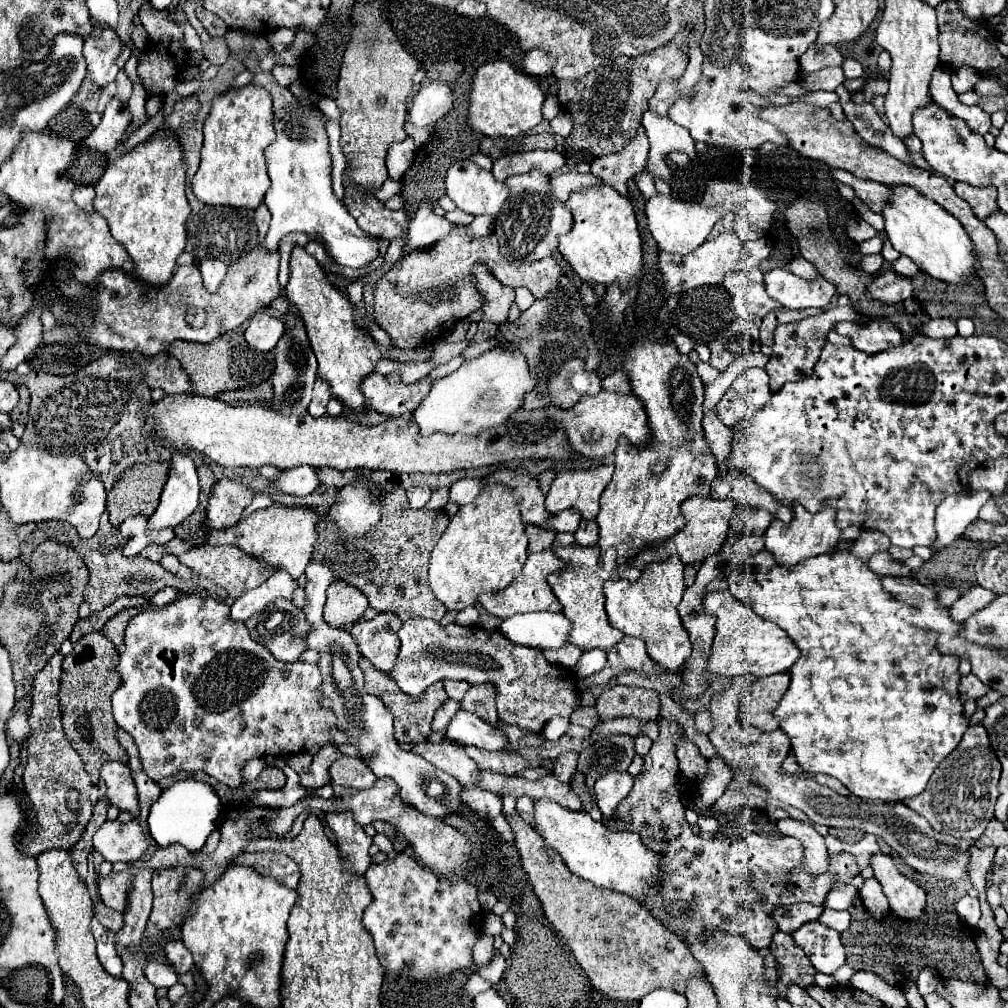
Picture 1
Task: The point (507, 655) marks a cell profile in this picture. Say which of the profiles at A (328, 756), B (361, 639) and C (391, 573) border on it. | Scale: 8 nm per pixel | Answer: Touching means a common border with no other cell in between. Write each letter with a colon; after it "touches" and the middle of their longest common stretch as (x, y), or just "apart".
A: apart
B: touches (399, 647)
C: touches (421, 618)

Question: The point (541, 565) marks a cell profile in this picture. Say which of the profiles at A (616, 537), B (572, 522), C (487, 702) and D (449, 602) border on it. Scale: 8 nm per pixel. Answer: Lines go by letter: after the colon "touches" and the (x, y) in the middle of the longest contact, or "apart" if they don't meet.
A: apart
B: apart
C: apart
D: touches (507, 585)

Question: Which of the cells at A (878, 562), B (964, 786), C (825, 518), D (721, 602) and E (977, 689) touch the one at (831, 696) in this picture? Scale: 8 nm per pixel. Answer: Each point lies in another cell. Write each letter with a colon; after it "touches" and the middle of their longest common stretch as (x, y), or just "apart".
A: touches (873, 571)
B: touches (937, 766)
C: touches (798, 562)
D: touches (771, 622)
E: touches (958, 690)

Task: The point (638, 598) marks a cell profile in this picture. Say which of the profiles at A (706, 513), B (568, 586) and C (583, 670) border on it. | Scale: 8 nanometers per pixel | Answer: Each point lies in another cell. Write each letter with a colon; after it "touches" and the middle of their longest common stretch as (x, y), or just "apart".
A: touches (667, 557)
B: touches (605, 609)
C: apart

